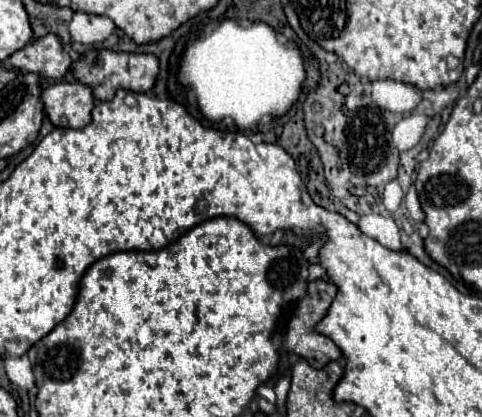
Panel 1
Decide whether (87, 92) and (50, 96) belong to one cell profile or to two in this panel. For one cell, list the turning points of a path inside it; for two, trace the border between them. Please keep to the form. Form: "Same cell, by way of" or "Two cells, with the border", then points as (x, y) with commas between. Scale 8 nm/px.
Same cell, by way of (79, 88)

